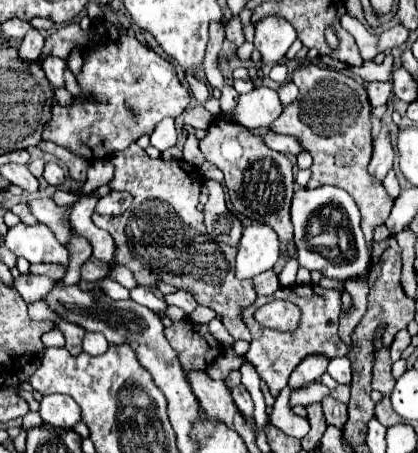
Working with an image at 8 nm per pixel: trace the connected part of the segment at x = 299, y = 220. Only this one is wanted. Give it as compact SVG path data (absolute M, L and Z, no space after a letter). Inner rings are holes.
M321 186L317 190L307 190L307 188L299 188L293 194L293 202L291 202L291 220L295 226L295 250L297 250L297 260L301 266L305 266L307 270L317 270L327 278L337 280L339 284L343 284L345 290L345 282L349 280L367 280L367 270L371 268L371 252L369 246L363 238L361 226L359 226L359 210L357 204L353 202L353 198L335 186ZM343 230L347 230L347 234L353 238L353 258L345 264L333 264L331 262L331 250L333 246L339 242L339 236L343 234Z

